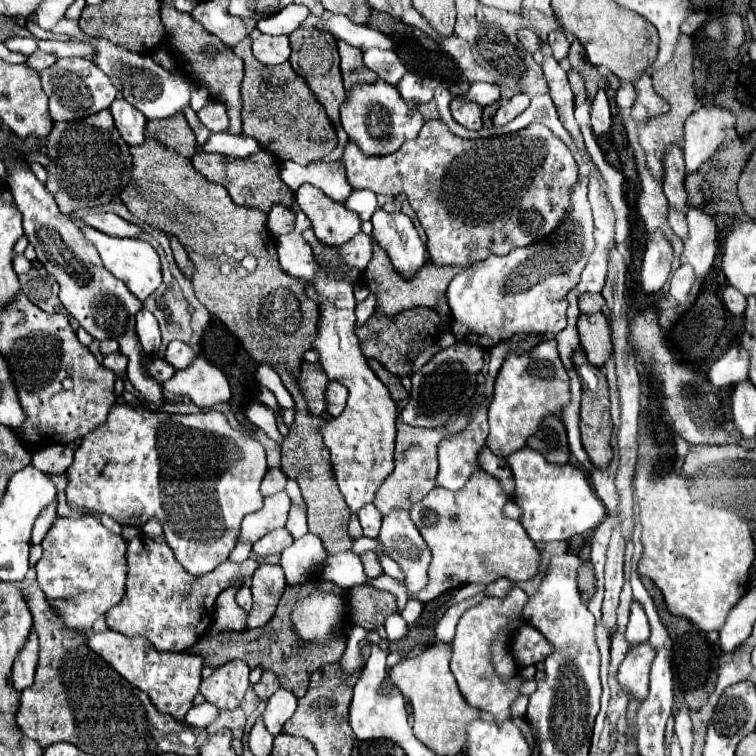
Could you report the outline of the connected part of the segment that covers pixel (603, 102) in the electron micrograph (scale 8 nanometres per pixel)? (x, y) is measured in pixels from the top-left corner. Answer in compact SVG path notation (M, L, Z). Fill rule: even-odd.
M600 88L592 100L592 130L596 134L604 134L610 130L612 116L610 116L610 104L606 92Z

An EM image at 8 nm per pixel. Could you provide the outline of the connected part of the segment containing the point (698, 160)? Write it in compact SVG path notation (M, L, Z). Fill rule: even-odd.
M700 106L684 124L686 172L696 172L724 142L726 130L734 128L736 116L722 106Z

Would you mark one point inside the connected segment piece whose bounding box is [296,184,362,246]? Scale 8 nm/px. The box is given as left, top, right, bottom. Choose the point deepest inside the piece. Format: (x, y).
(333, 223)

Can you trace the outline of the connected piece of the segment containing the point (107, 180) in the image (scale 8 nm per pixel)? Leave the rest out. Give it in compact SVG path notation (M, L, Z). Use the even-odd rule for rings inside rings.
M102 110L76 122L56 122L46 144L46 154L50 156L50 164L46 166L46 190L54 194L60 212L66 216L80 208L108 204L110 198L118 196L120 190L128 186L126 170L130 174L132 156L128 152L128 144L114 126L110 110Z

